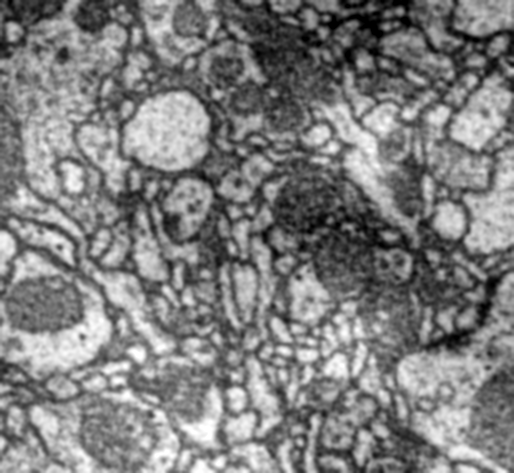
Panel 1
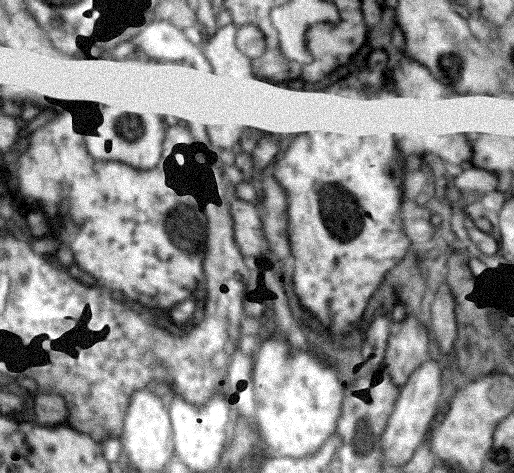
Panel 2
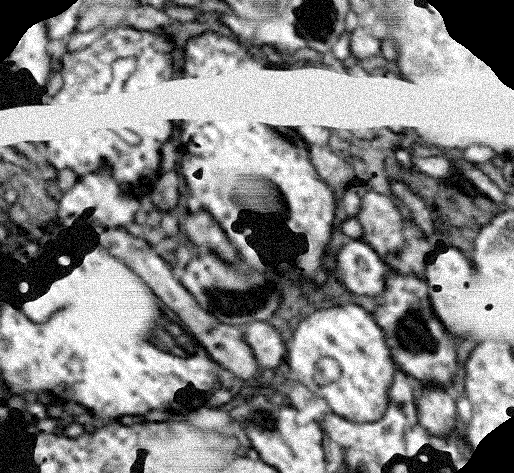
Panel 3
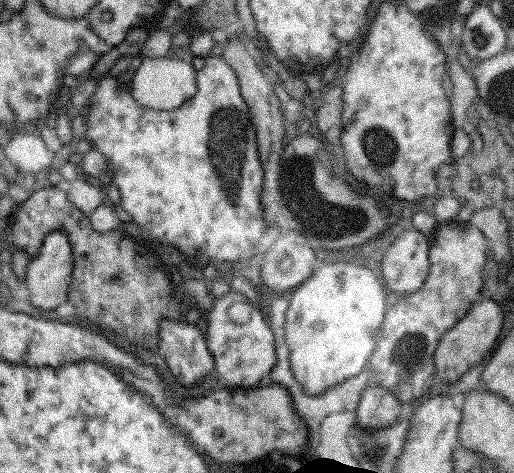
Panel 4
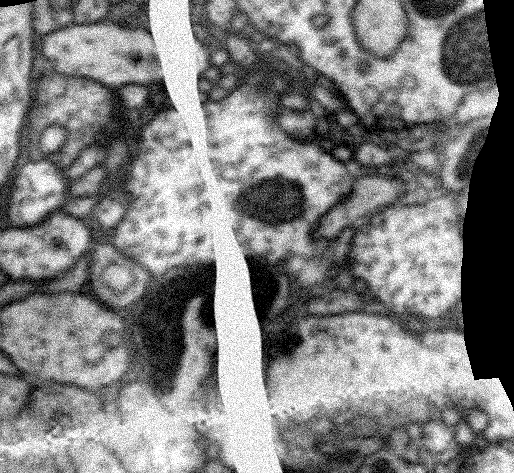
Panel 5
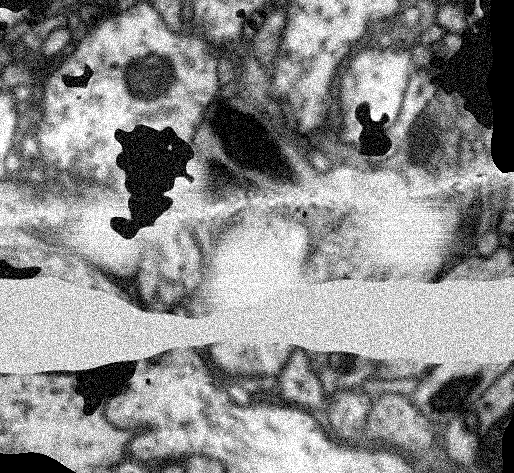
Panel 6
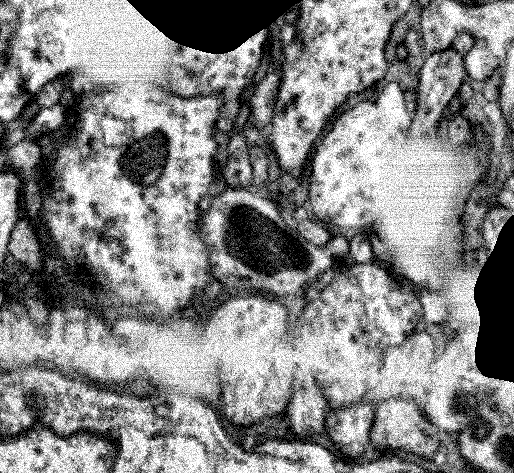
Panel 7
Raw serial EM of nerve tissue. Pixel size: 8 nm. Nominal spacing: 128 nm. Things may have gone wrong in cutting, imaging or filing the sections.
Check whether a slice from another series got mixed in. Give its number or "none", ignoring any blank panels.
1

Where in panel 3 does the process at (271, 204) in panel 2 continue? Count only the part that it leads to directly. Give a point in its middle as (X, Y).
(201, 227)

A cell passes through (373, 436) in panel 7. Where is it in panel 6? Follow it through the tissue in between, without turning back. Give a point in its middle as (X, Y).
(395, 419)

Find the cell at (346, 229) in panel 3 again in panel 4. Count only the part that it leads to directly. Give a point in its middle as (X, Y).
(425, 223)

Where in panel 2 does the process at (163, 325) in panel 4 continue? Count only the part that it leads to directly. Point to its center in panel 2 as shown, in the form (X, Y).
(148, 439)

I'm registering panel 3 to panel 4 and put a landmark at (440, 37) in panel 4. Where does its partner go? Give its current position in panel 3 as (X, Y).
(227, 23)

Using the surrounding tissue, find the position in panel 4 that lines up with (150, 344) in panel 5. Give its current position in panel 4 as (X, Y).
(353, 237)

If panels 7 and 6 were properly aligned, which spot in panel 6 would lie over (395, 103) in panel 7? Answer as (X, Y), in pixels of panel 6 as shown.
(410, 35)

